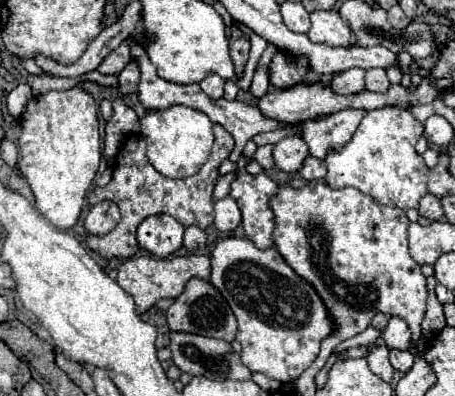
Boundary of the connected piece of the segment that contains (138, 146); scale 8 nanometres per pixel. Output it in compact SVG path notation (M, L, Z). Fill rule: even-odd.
M171 106L167 110L147 114L141 120L139 134L131 136L121 146L115 158L111 182L103 188L93 188L89 194L91 206L99 200L115 200L121 210L121 222L105 236L87 236L87 246L103 258L131 258L139 250L135 238L137 226L151 214L171 214L183 226L195 224L199 228L207 228L213 222L213 188L219 180L219 166L229 158L233 148L235 142L231 140L231 134L219 124L213 126L209 116L195 108Z

